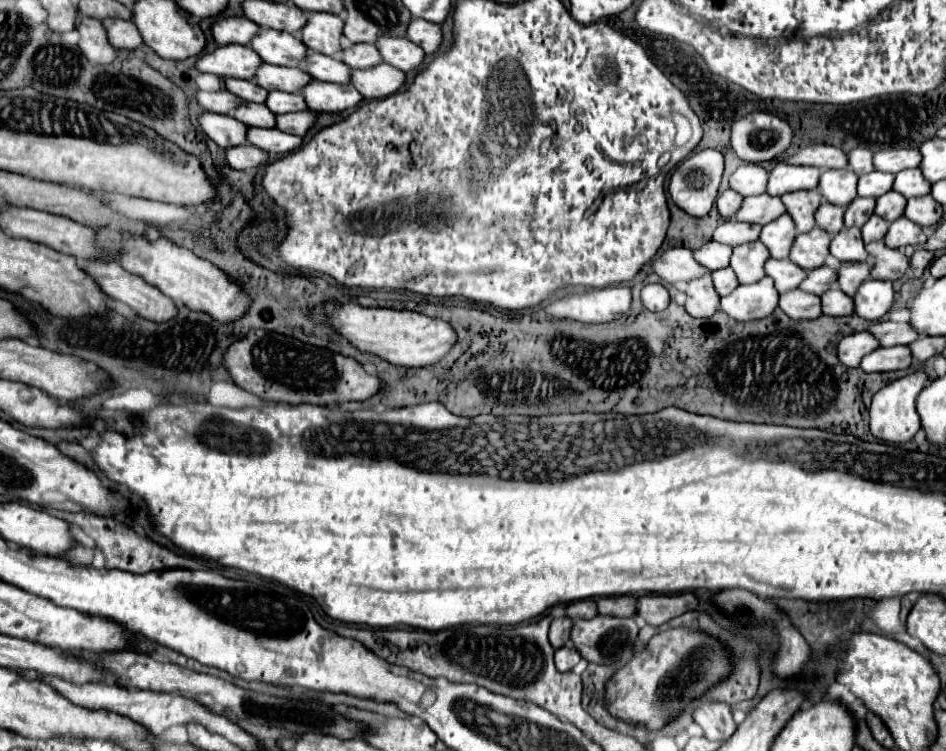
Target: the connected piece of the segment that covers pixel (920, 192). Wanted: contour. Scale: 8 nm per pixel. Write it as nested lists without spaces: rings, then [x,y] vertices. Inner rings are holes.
[[[910,168],[910,170],[904,170],[904,172],[896,174],[894,190],[900,192],[902,196],[906,196],[906,198],[924,196],[924,194],[930,192],[930,182],[922,176],[920,168]]]

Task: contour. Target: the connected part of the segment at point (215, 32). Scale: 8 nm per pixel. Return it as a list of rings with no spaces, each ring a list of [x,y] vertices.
[[[218,16],[216,22],[210,26],[212,38],[222,44],[250,44],[250,40],[258,32],[258,24],[248,18],[238,16]]]

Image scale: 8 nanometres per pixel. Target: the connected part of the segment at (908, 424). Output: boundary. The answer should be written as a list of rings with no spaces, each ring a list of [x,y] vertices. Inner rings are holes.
[[[912,372],[904,378],[898,378],[884,388],[880,388],[870,406],[870,430],[874,436],[886,440],[886,442],[908,442],[916,436],[916,432],[922,428],[920,416],[916,412],[916,398],[924,388],[924,382],[928,380],[926,372]]]

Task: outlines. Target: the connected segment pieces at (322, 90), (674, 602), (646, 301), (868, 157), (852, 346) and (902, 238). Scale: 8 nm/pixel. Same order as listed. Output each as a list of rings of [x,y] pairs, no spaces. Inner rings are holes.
[[[320,80],[306,84],[300,94],[304,96],[308,108],[314,112],[342,112],[362,100],[360,92],[356,92],[352,84],[332,84]]]
[[[692,592],[674,594],[674,596],[648,594],[648,596],[638,598],[636,614],[650,626],[662,626],[684,612],[696,610],[696,606],[698,606],[698,600]]]
[[[646,284],[640,292],[640,298],[642,298],[642,304],[652,312],[664,310],[670,302],[670,294],[662,284]]]
[[[854,148],[852,152],[848,152],[848,168],[852,172],[856,172],[858,176],[872,172],[874,170],[874,166],[872,166],[872,150]]]
[[[856,332],[856,334],[850,334],[844,340],[840,340],[838,360],[848,368],[856,368],[860,364],[860,360],[876,348],[878,348],[878,342],[872,338],[870,332]]]
[[[900,216],[896,222],[892,222],[890,230],[884,236],[884,244],[890,248],[900,248],[900,246],[908,246],[908,244],[924,244],[924,240],[926,240],[924,230],[904,216]]]

